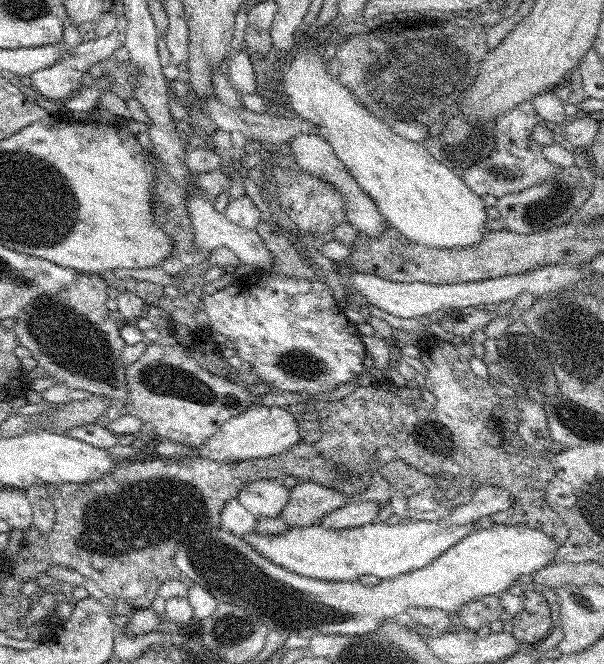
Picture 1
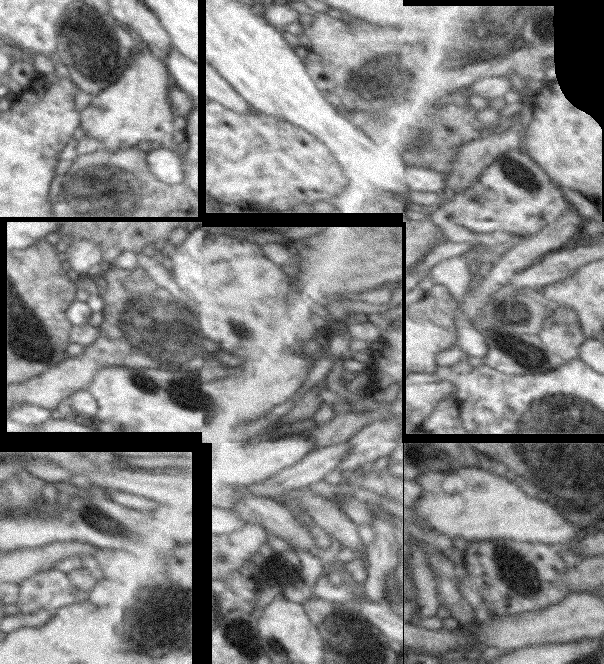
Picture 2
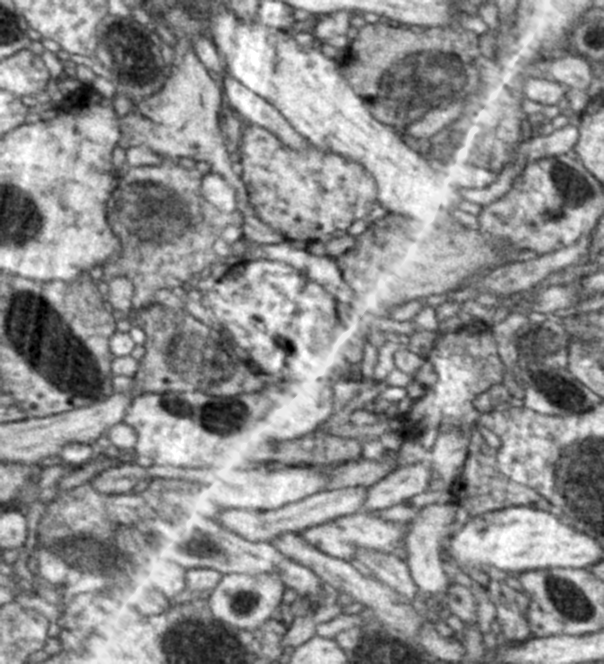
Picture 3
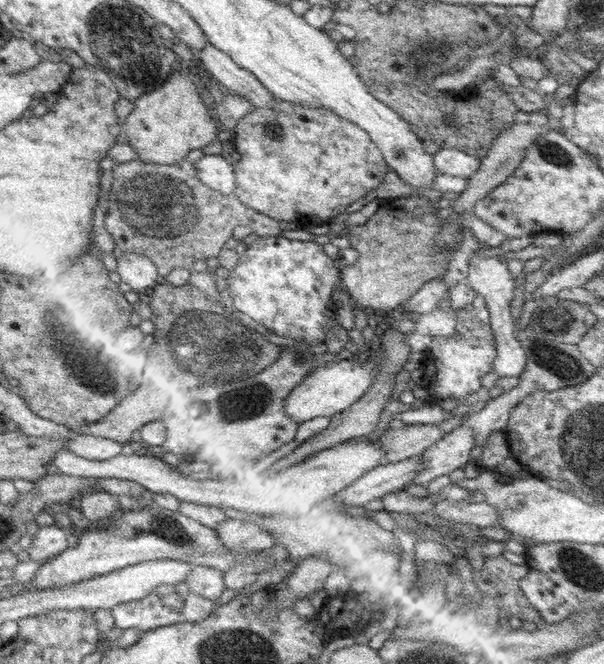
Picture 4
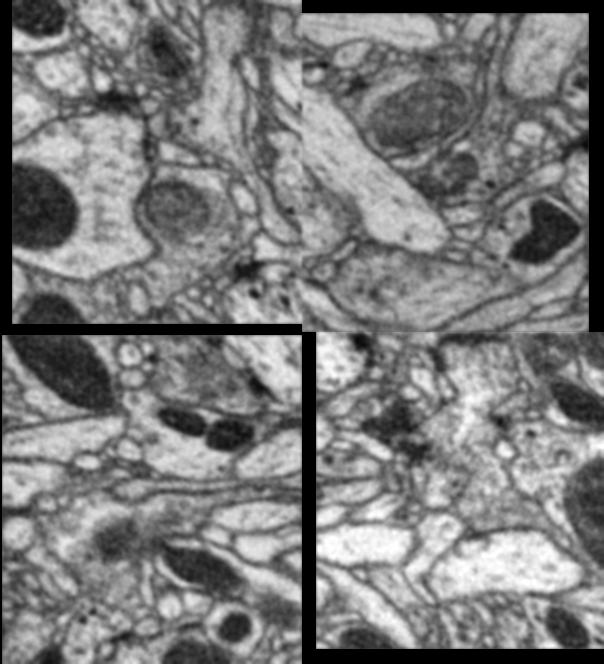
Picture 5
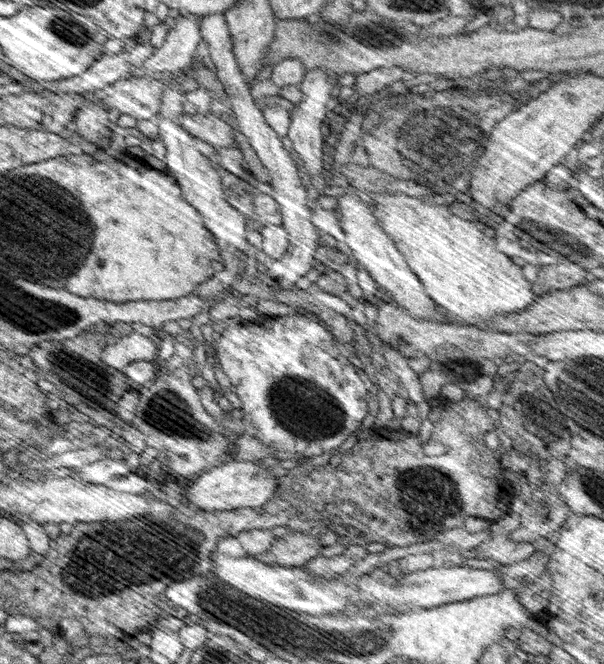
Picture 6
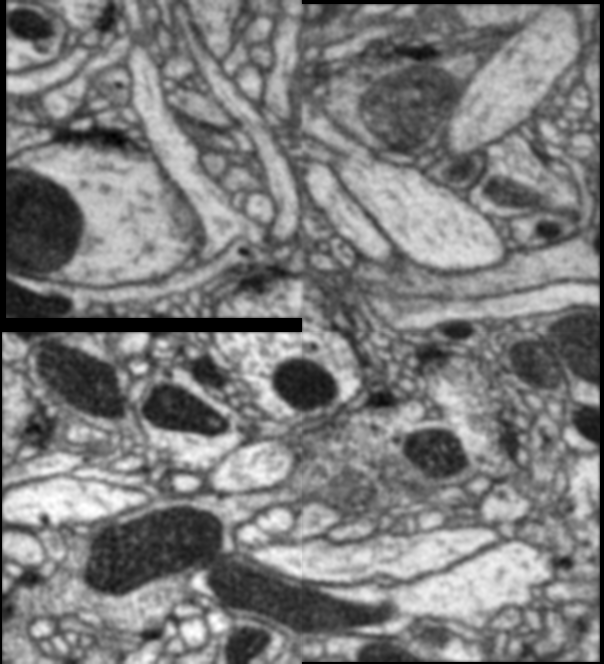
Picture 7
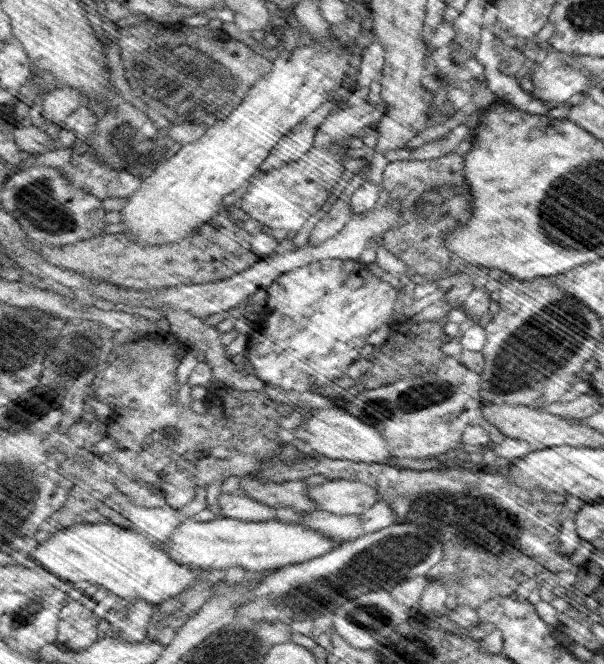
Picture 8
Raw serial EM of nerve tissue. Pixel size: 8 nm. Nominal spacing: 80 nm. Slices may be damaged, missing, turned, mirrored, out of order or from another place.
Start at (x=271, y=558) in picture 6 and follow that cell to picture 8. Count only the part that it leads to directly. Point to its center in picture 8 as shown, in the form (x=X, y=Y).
(x=294, y=494)

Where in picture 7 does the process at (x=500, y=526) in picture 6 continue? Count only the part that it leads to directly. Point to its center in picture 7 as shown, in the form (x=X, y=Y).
(x=502, y=504)

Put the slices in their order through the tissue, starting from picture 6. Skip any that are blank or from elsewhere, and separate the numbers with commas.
6, 7, 1, 8, 5, 3, 2, 4

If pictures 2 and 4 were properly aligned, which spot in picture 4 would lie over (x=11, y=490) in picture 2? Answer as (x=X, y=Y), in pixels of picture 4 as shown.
(x=101, y=511)

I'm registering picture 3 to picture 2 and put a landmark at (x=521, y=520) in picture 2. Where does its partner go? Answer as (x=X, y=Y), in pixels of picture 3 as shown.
(x=563, y=546)

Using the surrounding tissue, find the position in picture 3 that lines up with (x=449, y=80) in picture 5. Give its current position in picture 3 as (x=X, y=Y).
(x=449, y=49)

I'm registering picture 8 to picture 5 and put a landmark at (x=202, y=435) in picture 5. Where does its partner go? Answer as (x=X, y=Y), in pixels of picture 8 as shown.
(x=404, y=411)

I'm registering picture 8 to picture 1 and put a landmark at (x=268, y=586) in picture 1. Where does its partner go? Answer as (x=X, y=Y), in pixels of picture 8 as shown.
(x=336, y=576)

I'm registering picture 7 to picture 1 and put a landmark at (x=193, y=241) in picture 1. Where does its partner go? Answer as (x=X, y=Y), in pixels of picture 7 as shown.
(x=203, y=240)

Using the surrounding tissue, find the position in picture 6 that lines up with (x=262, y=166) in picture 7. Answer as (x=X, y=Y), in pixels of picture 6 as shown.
(x=277, y=199)

